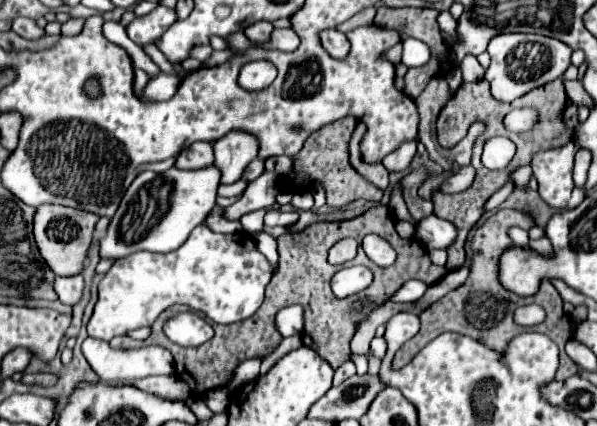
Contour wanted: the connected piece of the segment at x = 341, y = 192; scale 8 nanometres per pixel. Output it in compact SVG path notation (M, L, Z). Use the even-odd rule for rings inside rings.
M346 116L346 118L340 118L332 124L326 124L322 126L320 130L312 132L306 142L304 142L304 148L300 150L298 158L294 160L293 174L293 186L292 186L292 174L288 175L282 180L283 185L286 187L295 187L295 190L306 190L314 180L322 180L324 186L326 186L326 198L328 198L328 206L332 208L342 208L346 206L348 202L352 200L358 200L358 198L364 198L364 200L372 200L372 202L380 202L382 198L382 190L376 188L372 182L368 182L364 176L360 176L352 164L350 164L350 154L348 154L348 142L352 138L352 132L356 128L358 120L354 116Z

